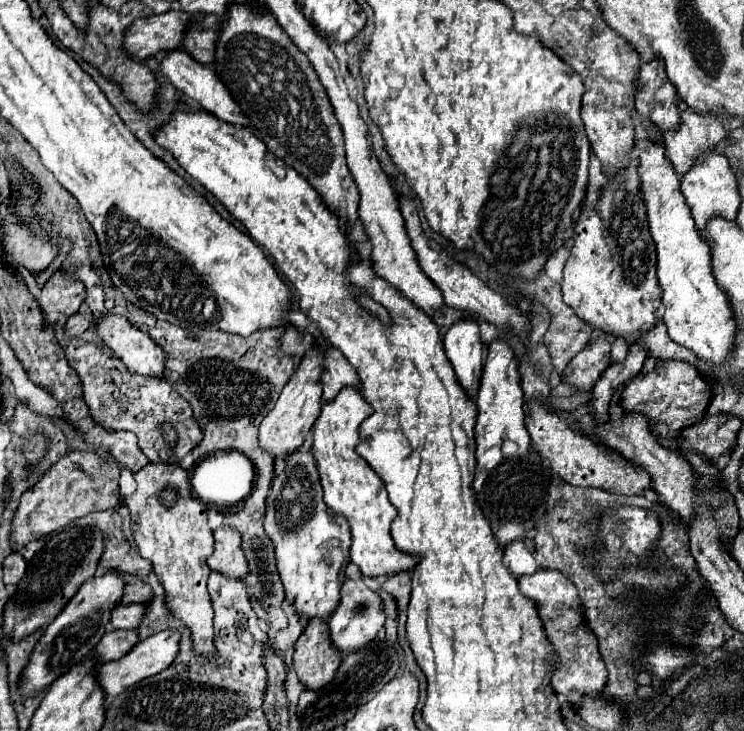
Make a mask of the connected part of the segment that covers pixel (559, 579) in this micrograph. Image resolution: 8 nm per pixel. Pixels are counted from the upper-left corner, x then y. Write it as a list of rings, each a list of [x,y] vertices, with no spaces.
[[[540,570],[532,576],[522,576],[518,580],[518,586],[520,586],[522,594],[536,600],[546,634],[562,658],[556,674],[552,676],[554,692],[566,696],[566,700],[572,704],[572,708],[578,710],[582,704],[582,698],[602,694],[604,684],[608,680],[606,664],[598,652],[598,640],[596,640],[594,632],[588,630],[586,618],[582,614],[584,606],[578,596],[578,590],[564,574],[560,574],[556,570]]]

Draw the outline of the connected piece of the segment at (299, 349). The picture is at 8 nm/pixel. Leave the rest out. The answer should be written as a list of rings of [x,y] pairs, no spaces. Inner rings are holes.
[[[286,326],[282,332],[282,350],[290,356],[302,358],[304,352],[308,348],[312,348],[312,344],[314,344],[314,336],[310,336],[310,334],[300,336],[294,326]]]

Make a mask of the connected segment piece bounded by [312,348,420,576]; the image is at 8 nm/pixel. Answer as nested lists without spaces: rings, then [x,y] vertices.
[[[338,348],[326,350],[326,368],[322,374],[322,386],[324,386],[322,402],[328,404],[322,406],[322,412],[314,424],[312,454],[318,462],[326,506],[332,512],[344,516],[350,524],[352,532],[350,560],[360,568],[362,576],[396,576],[400,572],[414,570],[420,558],[398,550],[390,536],[390,524],[396,518],[396,508],[390,504],[380,476],[376,476],[376,472],[366,464],[366,460],[362,460],[362,456],[356,454],[356,446],[360,442],[360,424],[374,410],[356,392],[360,390],[358,372],[348,364],[348,360],[342,356]]]

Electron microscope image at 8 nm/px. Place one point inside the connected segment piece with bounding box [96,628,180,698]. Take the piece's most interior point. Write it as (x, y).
(150, 656)

